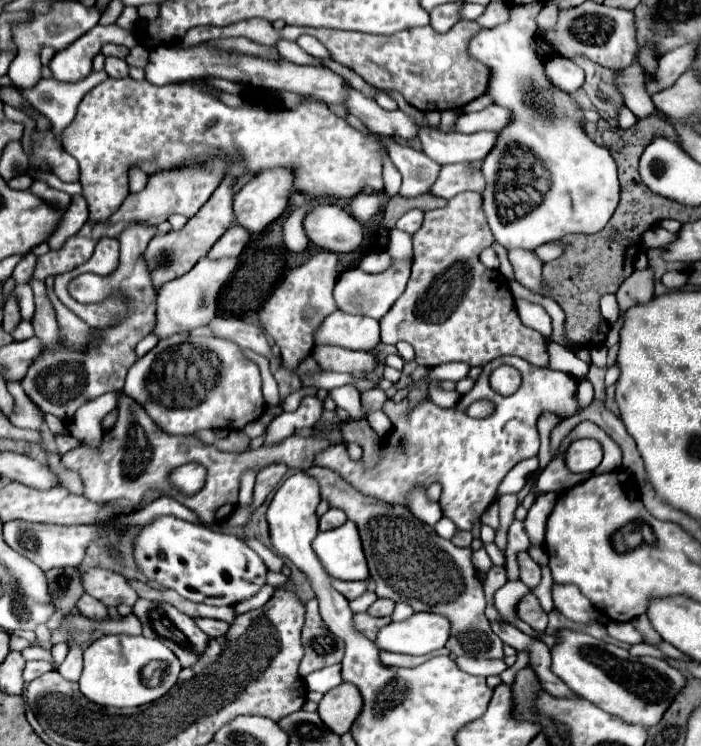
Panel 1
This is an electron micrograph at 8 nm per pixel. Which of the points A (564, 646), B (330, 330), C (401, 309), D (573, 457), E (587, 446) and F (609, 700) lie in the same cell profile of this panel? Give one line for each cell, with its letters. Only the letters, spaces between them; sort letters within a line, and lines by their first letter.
A F
B
C
D E

